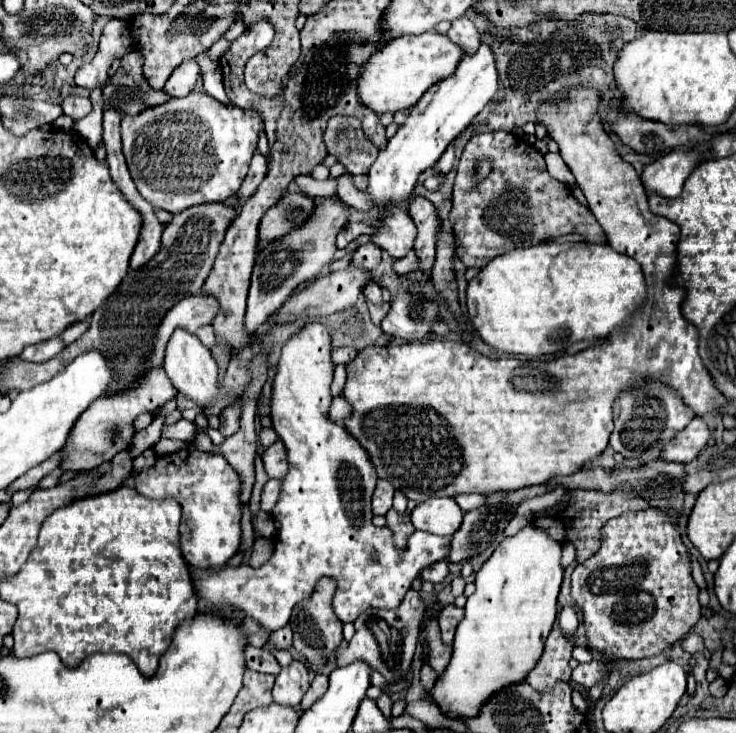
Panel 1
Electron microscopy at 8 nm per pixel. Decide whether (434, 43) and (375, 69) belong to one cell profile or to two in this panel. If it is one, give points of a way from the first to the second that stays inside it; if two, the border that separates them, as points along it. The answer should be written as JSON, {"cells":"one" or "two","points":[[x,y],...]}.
{"cells":"one","points":[[427,58],[416,66]]}

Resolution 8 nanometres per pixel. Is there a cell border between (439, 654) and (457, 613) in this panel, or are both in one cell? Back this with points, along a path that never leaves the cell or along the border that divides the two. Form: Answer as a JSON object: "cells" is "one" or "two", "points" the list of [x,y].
{"cells":"two","points":[[435,615],[437,617],[437,621],[439,624],[442,642],[444,644],[447,644],[448,646],[451,646]]}

